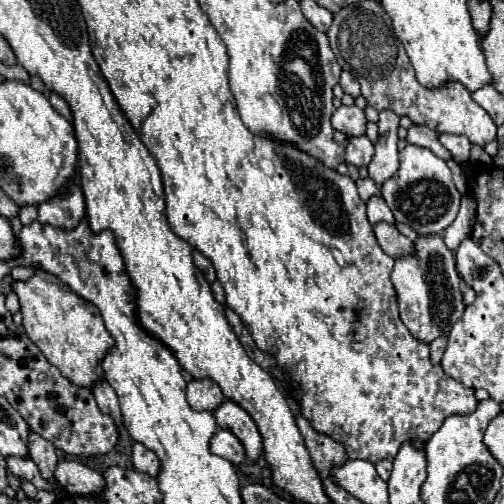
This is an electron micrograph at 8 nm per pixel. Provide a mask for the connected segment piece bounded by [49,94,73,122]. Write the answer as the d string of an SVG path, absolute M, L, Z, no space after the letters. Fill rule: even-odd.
M51 94L49 96L49 104L67 120L67 122L73 122L73 114L71 114L71 108L69 108L69 104L65 102L65 98L63 96L59 96L59 94Z

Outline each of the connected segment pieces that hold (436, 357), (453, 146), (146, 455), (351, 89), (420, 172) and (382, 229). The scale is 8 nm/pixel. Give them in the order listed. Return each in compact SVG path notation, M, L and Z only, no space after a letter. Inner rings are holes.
M443 334L443 336L435 338L429 346L431 346L431 360L433 360L433 364L439 364L441 362L441 356L443 356L443 352L447 348L447 336Z
M439 134L441 144L451 152L455 162L467 162L467 138L465 136L455 136L455 134Z
M139 442L133 444L131 462L133 462L133 466L139 472L145 472L149 476L157 476L157 472L159 472L159 460L157 460L157 456L151 450L147 450L143 444L139 444Z
M343 72L343 74L341 74L339 84L341 84L341 88L343 88L347 94L351 94L353 98L359 96L359 84L357 84L357 80L355 80L349 72Z
M407 144L399 152L399 172L381 186L381 196L391 208L397 222L411 226L417 234L441 234L457 216L461 194L453 184L453 174L445 160L429 148Z
M377 222L373 230L375 230L375 238L385 254L389 254L393 258L413 254L413 242L409 238L405 238L393 224Z

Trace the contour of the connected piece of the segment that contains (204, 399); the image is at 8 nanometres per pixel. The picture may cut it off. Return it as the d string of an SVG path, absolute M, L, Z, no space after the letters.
M193 380L187 384L187 402L197 412L215 412L223 400L223 392L213 380Z

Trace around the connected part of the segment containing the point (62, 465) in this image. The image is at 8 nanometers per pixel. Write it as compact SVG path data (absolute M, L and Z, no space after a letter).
M59 458L53 478L65 488L67 494L79 494L79 496L87 496L89 492L101 492L101 488L105 486L101 474L69 458Z

